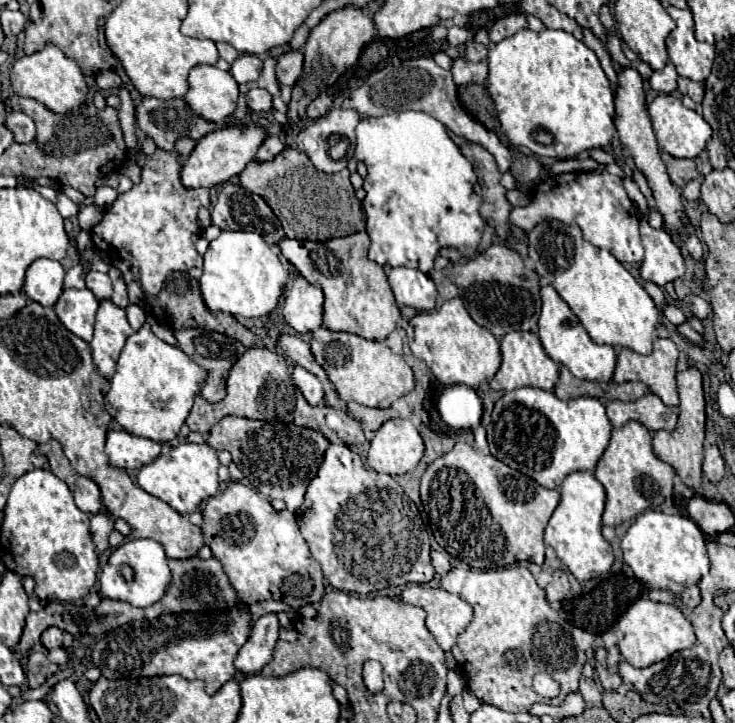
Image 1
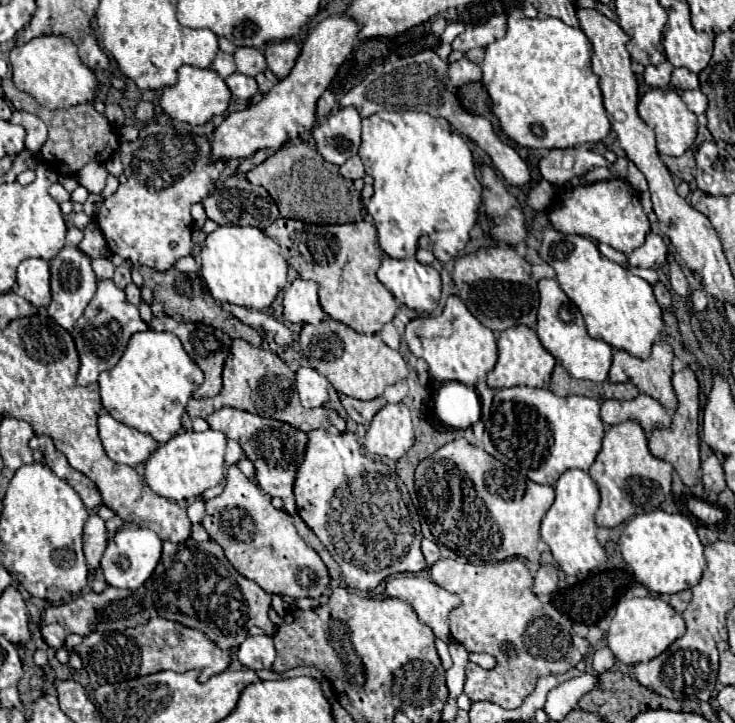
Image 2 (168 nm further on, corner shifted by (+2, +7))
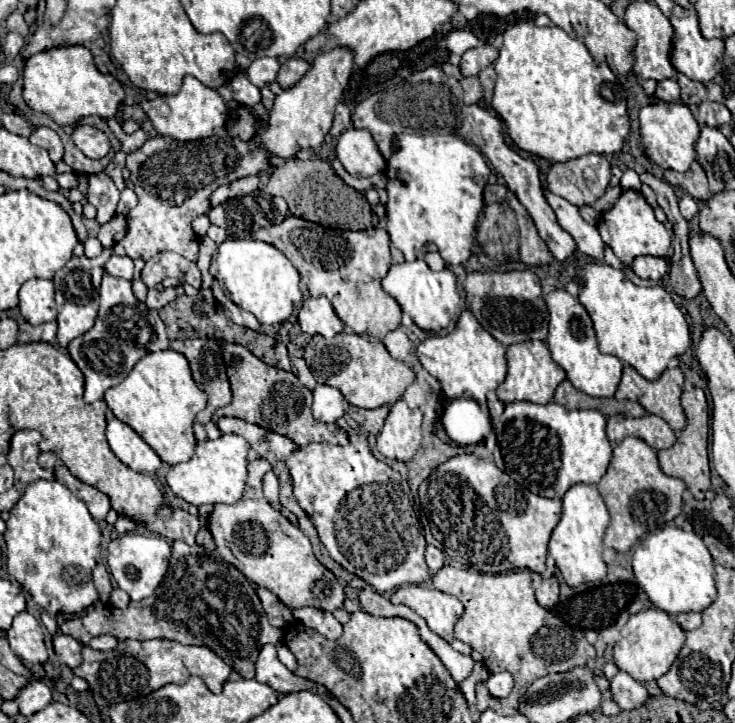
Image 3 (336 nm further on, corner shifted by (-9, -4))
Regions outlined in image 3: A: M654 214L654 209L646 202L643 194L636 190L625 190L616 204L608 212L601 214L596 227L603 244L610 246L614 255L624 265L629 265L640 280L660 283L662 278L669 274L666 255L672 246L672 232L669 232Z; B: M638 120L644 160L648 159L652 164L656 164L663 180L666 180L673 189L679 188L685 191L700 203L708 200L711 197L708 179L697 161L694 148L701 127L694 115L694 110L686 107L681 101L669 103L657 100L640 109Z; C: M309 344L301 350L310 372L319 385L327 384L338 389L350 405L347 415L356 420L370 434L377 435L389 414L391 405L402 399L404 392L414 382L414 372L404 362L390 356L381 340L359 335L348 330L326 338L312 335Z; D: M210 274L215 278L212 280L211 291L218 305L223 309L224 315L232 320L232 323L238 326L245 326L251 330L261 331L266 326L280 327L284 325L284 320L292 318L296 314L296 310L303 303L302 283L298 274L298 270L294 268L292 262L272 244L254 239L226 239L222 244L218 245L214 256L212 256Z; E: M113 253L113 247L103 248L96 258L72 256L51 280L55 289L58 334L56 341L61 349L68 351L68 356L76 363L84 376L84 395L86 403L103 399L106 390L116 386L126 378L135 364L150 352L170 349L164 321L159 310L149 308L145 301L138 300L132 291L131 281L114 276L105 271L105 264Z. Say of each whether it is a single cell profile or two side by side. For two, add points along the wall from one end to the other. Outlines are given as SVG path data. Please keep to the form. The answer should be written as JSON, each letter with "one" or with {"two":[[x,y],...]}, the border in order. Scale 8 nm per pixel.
{"A":{"two":[[665,258],[663,256],[643,254],[639,255],[629,265]]},"B":{"two":[[696,161],[683,172],[669,168],[661,171]]},"C":{"two":[[350,405],[364,408],[372,408],[384,404],[390,405]]},"D":{"two":[[214,279],[241,309],[249,311],[263,326]]},"E":{"two":[[104,270],[99,285],[98,310],[94,322],[90,329],[78,335],[65,349]]}}

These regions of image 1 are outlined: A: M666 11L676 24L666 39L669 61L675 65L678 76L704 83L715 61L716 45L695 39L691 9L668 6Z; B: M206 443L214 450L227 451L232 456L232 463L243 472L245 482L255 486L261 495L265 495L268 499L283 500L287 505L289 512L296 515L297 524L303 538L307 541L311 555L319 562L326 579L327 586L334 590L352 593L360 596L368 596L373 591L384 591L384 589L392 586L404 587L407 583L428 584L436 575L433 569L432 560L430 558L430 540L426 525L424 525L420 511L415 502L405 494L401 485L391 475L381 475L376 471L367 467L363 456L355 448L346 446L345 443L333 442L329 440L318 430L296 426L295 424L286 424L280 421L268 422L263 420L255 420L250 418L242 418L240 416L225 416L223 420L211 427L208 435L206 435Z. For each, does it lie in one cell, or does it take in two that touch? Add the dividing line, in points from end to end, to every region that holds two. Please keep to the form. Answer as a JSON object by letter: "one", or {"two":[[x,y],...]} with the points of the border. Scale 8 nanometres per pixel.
{"A":"one","B":{"two":[[329,442],[316,473],[306,486],[302,503],[294,513]]}}

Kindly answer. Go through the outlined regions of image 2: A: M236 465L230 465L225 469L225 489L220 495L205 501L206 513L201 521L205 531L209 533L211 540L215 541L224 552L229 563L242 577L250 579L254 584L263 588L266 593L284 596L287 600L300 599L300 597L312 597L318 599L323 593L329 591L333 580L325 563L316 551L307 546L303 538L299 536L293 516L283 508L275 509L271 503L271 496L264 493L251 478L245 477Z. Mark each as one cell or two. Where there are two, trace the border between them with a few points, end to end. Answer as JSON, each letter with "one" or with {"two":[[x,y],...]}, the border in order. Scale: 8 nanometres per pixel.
{"A":"one"}

